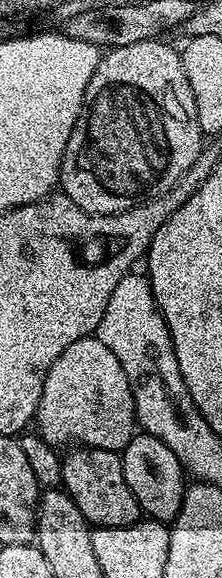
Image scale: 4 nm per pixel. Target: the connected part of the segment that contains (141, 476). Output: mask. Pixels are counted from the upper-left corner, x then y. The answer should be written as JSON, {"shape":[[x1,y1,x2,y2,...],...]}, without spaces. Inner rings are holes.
{"shape":[[140,431,121,449,121,455,125,482,129,482,133,498,137,498,140,513,152,520,174,522,181,510,181,502,189,483,183,463,179,461,177,454,173,454,173,450,169,450,169,446,161,442,161,438]]}

